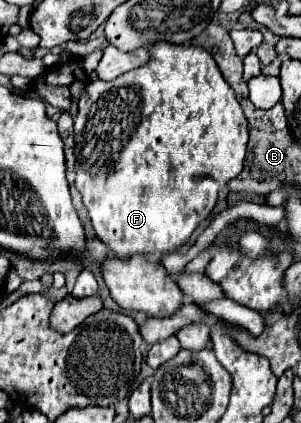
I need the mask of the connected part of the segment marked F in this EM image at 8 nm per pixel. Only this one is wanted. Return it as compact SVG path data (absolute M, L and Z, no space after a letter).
M156 41L154 45L148 45L148 51L150 51L150 59L146 65L136 67L136 69L116 77L114 81L100 81L100 79L90 81L90 85L82 91L82 97L78 101L78 115L74 117L74 137L76 137L76 147L74 147L76 181L74 183L82 195L86 209L88 209L88 215L90 215L96 235L108 247L108 251L116 257L126 257L126 255L134 255L134 253L142 253L142 255L170 253L170 251L176 251L178 247L182 247L190 239L194 229L212 213L220 185L226 185L230 179L240 175L240 171L244 167L244 157L246 157L248 121L242 113L240 103L234 97L232 87L224 81L212 55L208 51L204 51L202 47L174 45L174 43L166 43L166 41Z

